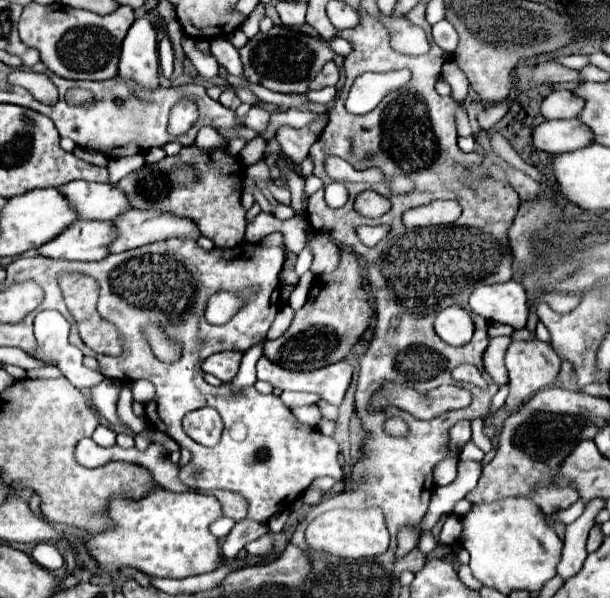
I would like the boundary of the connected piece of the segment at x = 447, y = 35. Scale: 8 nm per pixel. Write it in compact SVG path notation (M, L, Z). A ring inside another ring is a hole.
M440 20L432 26L432 36L434 36L434 42L446 50L448 54L452 54L456 50L456 44L458 44L458 34L454 30L454 26L448 22L448 20Z

